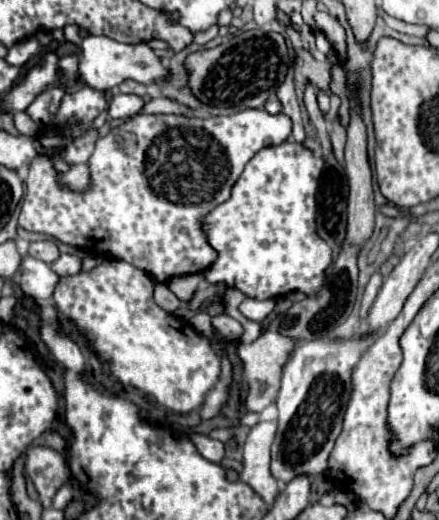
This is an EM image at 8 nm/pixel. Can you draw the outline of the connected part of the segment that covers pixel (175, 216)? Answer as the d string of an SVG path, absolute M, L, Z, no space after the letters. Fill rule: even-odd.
M248 108L248 110L240 110L236 114L230 116L210 116L210 118L188 118L188 116L178 116L178 114L136 114L132 120L120 124L118 128L112 128L106 136L100 136L96 140L96 148L88 160L88 168L90 168L90 188L84 192L74 192L68 186L60 184L60 172L54 168L54 162L48 154L38 154L32 164L30 164L30 172L26 178L26 196L24 196L24 204L22 204L22 212L20 212L20 226L30 230L30 232L40 232L46 236L52 236L56 240L60 240L62 244L68 246L78 246L82 250L88 250L90 254L98 254L102 258L112 258L112 260L124 260L140 270L144 270L148 276L152 274L152 278L156 282L166 284L170 278L176 276L184 276L184 274L196 274L196 272L204 272L210 268L210 264L218 258L218 252L208 244L208 238L202 230L202 220L206 214L210 214L216 206L220 206L222 202L226 202L230 198L230 190L232 184L236 182L236 178L240 178L246 162L250 162L250 158L268 146L278 146L282 142L286 142L290 138L292 132L292 120L286 114L268 114L264 108Z

